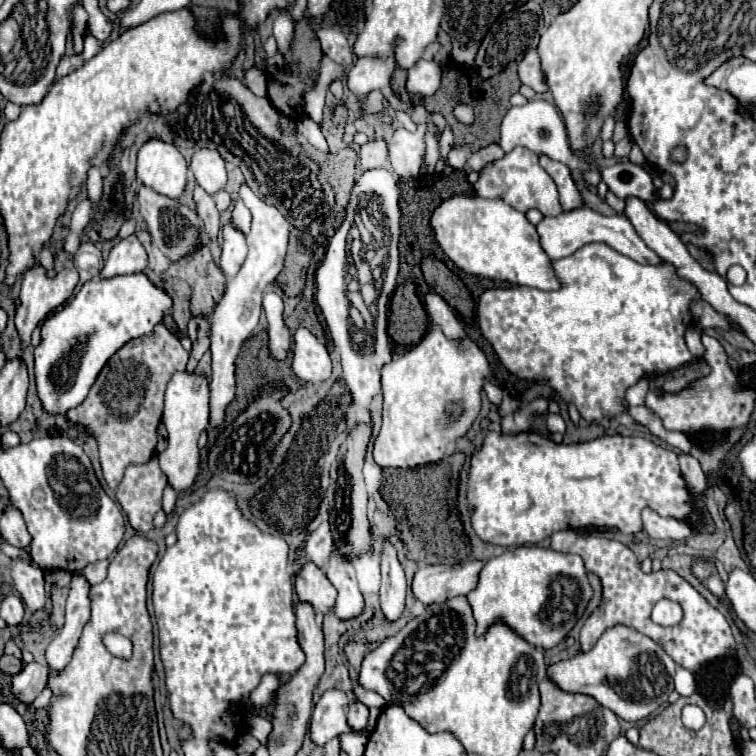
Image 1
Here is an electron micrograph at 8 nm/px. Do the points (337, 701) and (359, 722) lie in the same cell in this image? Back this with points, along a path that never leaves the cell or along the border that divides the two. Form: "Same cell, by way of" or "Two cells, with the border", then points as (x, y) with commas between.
Two cells, with the border (357, 733), (355, 730), (352, 730), (350, 726), (348, 726), (349, 707), (354, 702), (363, 702), (369, 708)

